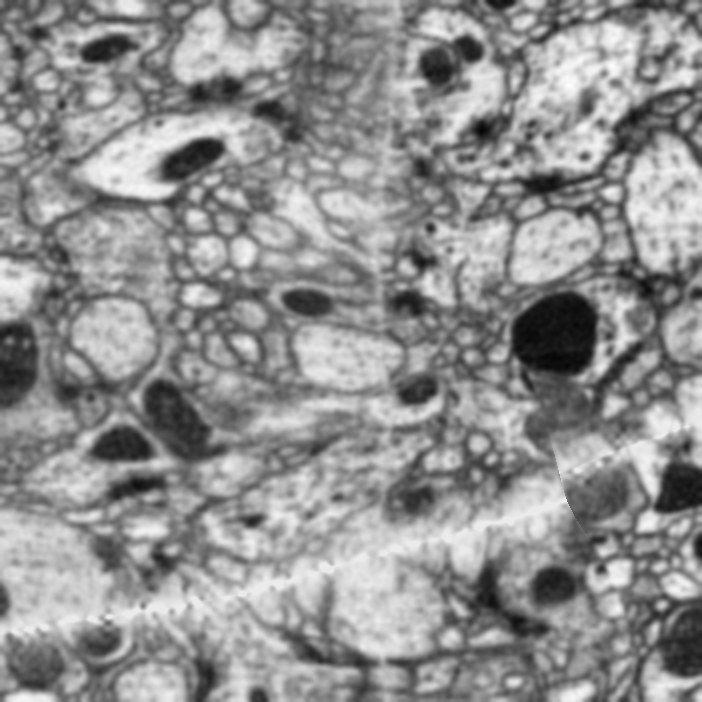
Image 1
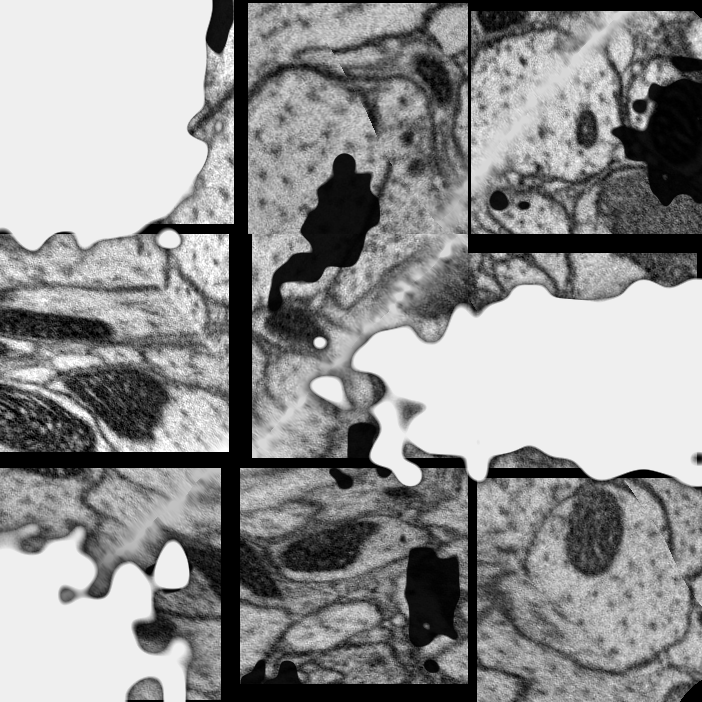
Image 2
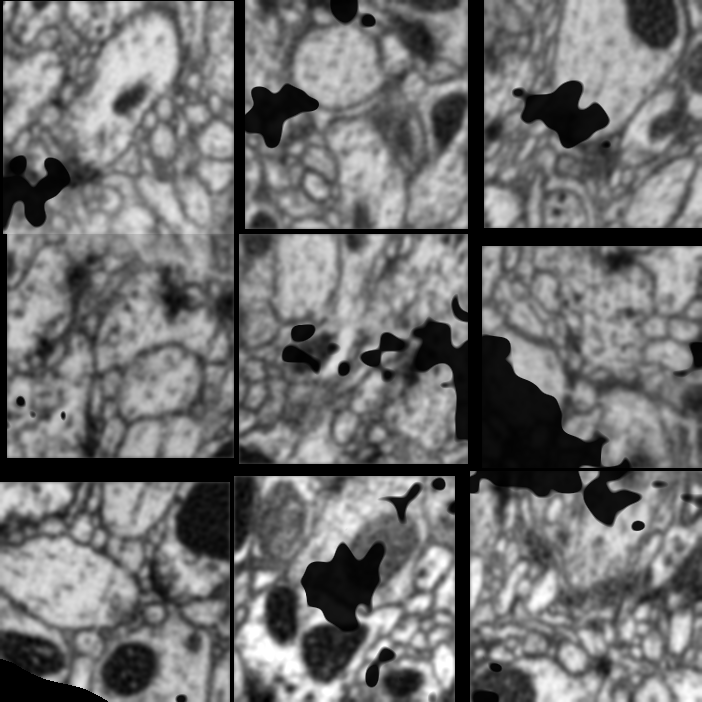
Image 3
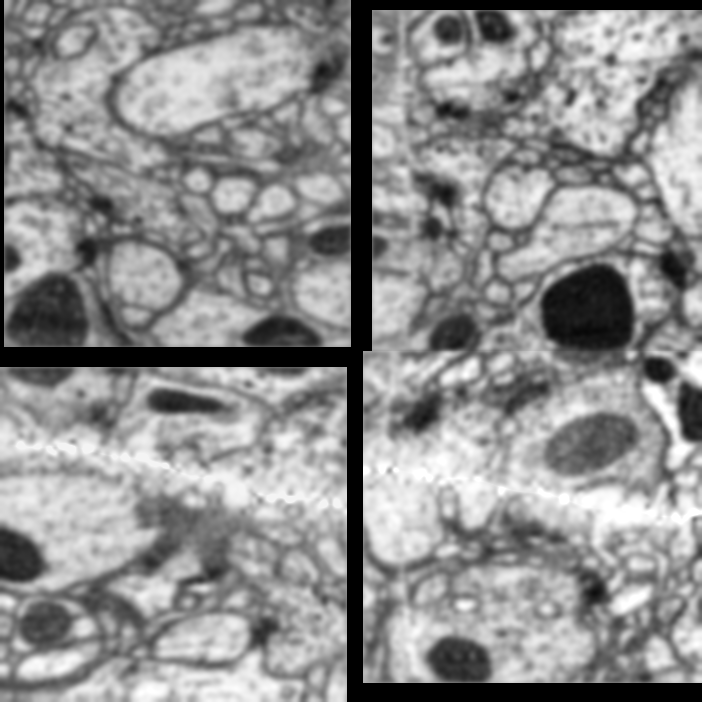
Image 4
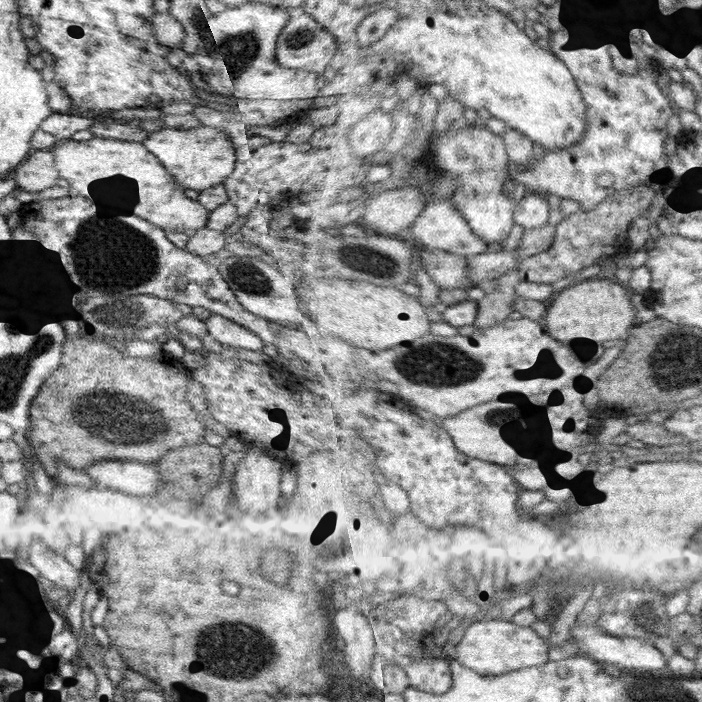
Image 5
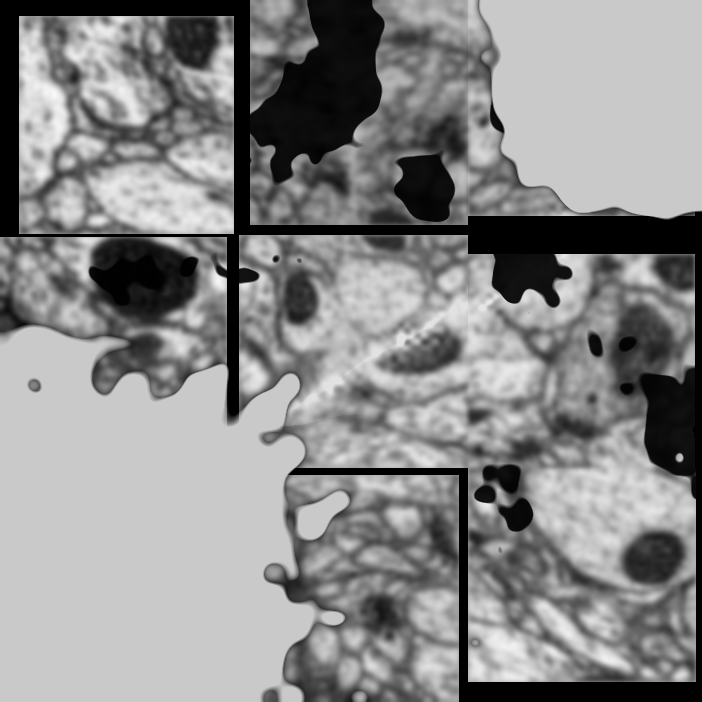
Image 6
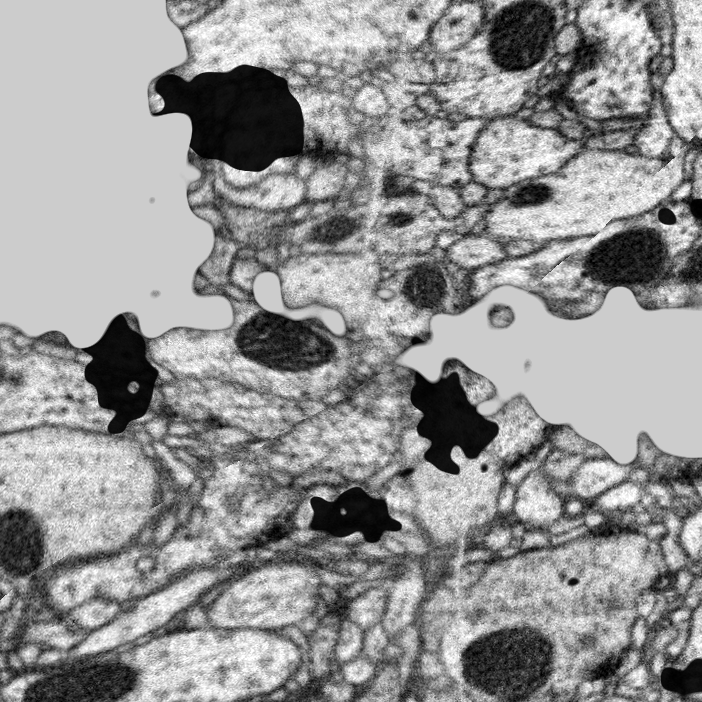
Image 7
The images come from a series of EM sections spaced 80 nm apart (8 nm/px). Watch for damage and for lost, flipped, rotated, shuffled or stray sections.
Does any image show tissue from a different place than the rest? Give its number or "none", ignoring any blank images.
2

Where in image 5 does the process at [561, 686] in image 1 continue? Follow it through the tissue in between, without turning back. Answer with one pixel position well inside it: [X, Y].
[52, 567]

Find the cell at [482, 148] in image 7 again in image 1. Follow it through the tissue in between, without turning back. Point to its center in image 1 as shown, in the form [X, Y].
[479, 256]

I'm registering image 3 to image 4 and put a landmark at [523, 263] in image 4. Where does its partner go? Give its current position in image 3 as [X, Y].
[216, 409]

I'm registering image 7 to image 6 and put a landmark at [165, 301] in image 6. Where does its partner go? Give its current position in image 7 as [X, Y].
[610, 279]

